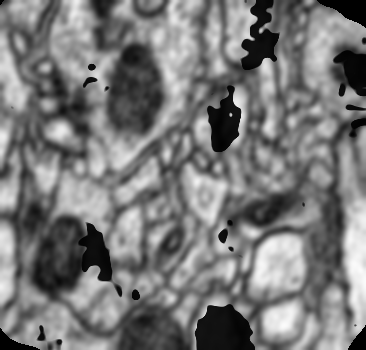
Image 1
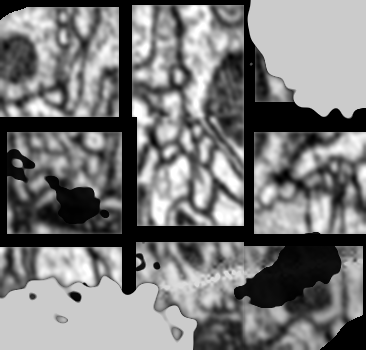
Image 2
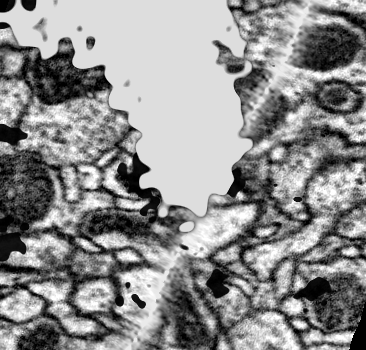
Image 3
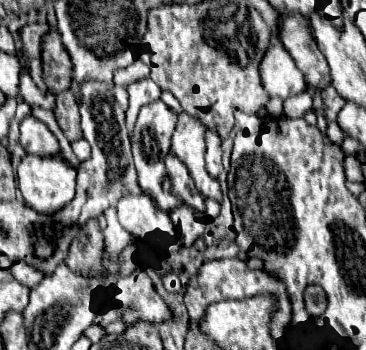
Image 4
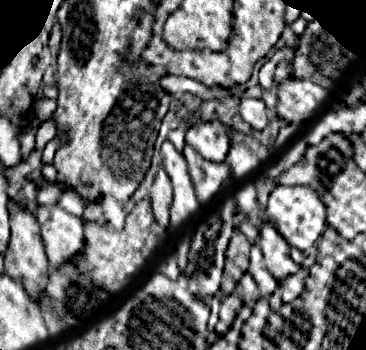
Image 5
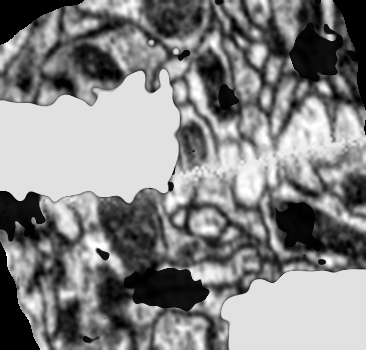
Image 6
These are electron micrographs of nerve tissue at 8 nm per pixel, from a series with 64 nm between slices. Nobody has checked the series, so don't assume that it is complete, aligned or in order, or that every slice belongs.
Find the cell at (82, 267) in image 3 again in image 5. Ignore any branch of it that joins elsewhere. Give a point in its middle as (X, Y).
(237, 262)

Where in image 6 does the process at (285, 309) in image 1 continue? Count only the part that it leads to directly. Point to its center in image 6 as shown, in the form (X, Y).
(283, 95)

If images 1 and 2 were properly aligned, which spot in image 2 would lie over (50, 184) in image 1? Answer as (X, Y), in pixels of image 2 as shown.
(314, 212)

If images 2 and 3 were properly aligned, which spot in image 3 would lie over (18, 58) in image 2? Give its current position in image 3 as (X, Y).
(336, 300)

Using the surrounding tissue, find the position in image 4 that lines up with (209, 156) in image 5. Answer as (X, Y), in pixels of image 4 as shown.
(183, 211)

